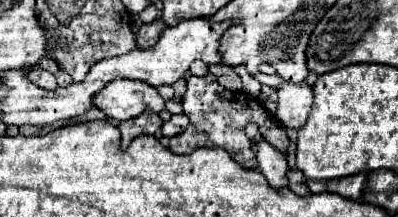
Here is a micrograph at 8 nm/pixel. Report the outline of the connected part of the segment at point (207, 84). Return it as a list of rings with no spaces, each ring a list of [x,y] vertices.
[[[205,75],[205,77],[189,77],[187,79],[187,93],[183,97],[183,113],[189,117],[189,127],[185,133],[171,137],[169,149],[177,155],[185,155],[195,151],[197,147],[223,147],[227,153],[245,169],[255,169],[255,153],[251,151],[253,141],[245,137],[245,125],[255,123],[259,127],[257,141],[267,141],[281,153],[287,153],[289,147],[289,137],[283,129],[283,125],[277,121],[275,115],[271,115],[257,99],[247,97],[243,91],[229,91],[221,87],[215,79],[215,75]]]

